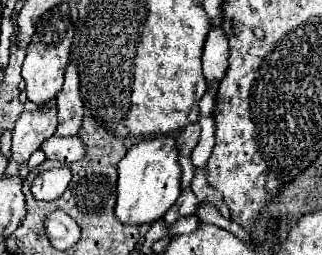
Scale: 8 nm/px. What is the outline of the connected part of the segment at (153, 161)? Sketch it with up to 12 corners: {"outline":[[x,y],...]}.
{"outline":[[141,140],[119,162],[117,220],[161,220],[181,194],[175,140]]}

